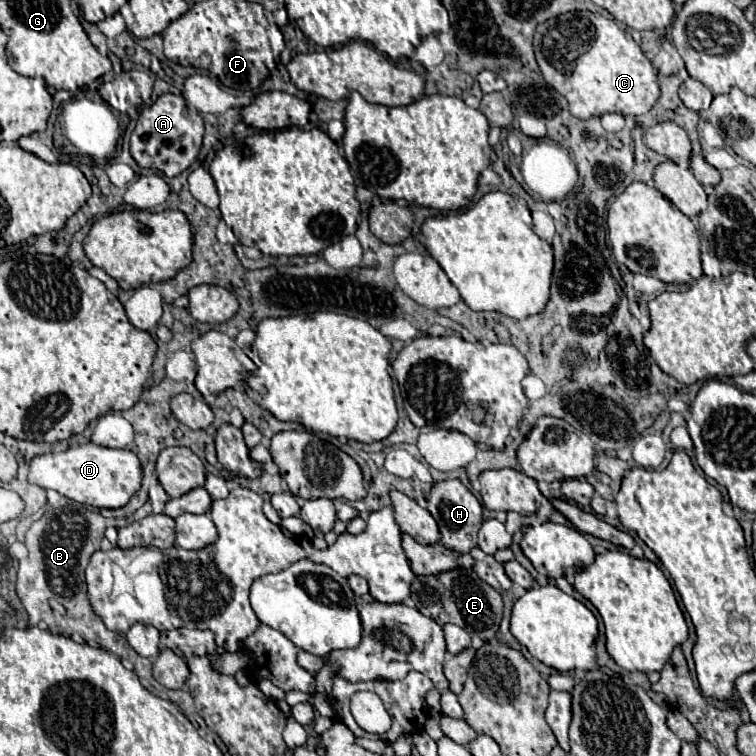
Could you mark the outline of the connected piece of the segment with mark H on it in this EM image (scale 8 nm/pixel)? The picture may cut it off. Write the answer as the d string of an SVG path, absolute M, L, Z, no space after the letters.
M444 480L432 486L428 496L428 512L440 528L440 542L456 552L470 552L476 546L476 534L482 524L482 506L476 496L460 480Z

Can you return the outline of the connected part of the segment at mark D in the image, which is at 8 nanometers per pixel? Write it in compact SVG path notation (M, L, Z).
M84 442L68 448L66 452L50 452L36 456L30 462L28 480L36 486L56 490L62 496L80 504L96 508L122 508L140 490L142 468L140 460L130 450L102 448L92 442Z

